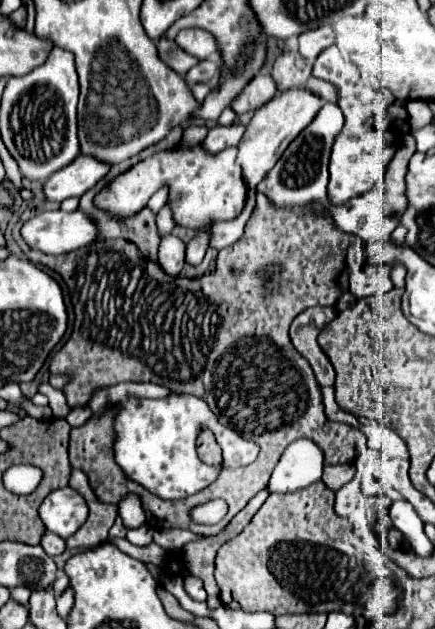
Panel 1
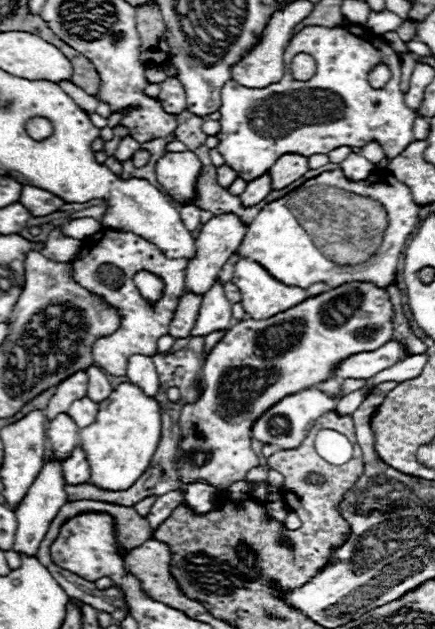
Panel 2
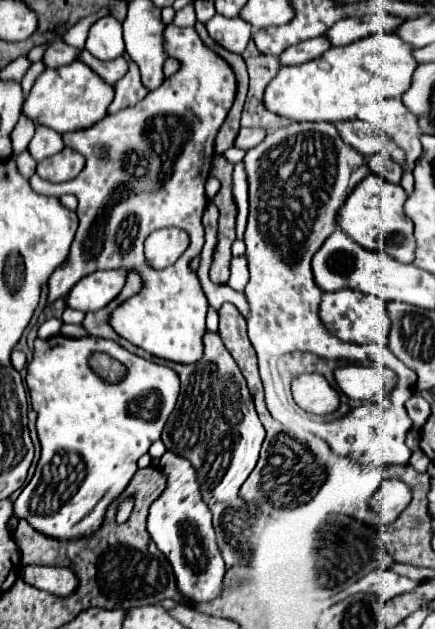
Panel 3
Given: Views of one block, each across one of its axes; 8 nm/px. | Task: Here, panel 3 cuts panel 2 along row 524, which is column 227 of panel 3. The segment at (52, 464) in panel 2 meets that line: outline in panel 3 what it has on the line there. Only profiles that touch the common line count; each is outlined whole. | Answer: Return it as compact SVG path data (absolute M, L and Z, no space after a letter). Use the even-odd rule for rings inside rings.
M216 14L212 20L206 22L206 28L210 32L210 36L224 46L230 52L242 54L250 42L252 36L252 26L242 20L242 18L226 18Z

